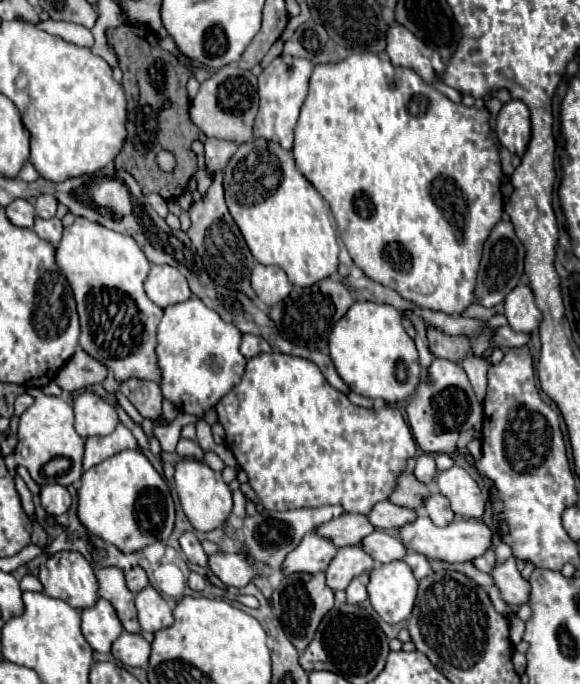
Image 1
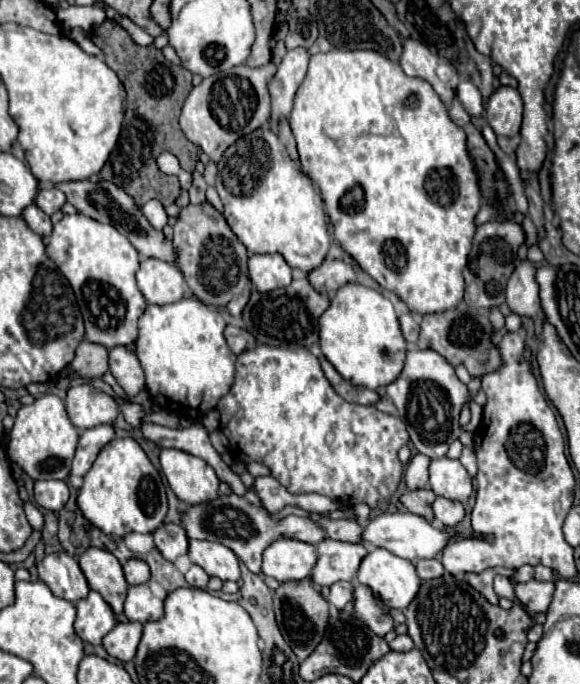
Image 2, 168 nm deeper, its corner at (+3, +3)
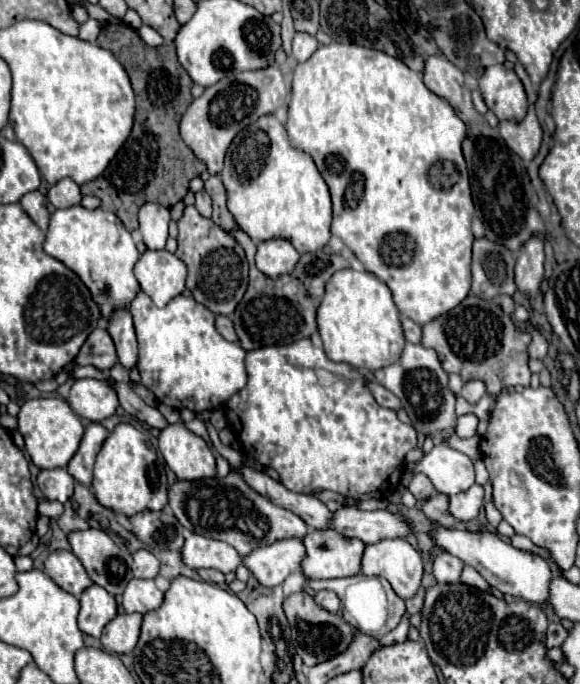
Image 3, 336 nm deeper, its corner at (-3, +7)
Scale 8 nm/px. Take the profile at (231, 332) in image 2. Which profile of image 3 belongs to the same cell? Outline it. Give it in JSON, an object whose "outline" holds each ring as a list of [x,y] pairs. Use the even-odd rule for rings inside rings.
{"outline":[[[219,315],[217,317],[217,323],[215,323],[215,327],[217,327],[217,331],[227,339],[227,341],[231,341],[231,343],[237,343],[237,333],[235,333],[235,327],[233,327],[233,321],[229,319],[229,317],[225,317],[225,315]]]}

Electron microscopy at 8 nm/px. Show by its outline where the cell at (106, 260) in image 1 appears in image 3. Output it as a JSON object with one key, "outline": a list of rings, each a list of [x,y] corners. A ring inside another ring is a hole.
{"outline":[[[81,205],[57,209],[51,215],[43,251],[59,259],[63,265],[67,265],[79,275],[79,279],[85,283],[95,303],[99,305],[101,317],[105,321],[109,321],[109,315],[113,315],[117,307],[127,307],[139,293],[139,283],[133,273],[133,267],[139,259],[139,251],[131,239],[131,233],[111,211],[89,211]]]}

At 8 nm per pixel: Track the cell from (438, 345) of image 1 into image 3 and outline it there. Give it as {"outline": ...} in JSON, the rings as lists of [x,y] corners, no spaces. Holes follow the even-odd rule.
{"outline":[[[469,293],[453,311],[423,325],[423,345],[437,351],[443,369],[449,373],[459,373],[463,381],[481,379],[491,395],[499,395],[503,385],[529,385],[529,343],[531,335],[517,331],[513,319],[501,311],[499,301],[485,301],[473,293]]]}

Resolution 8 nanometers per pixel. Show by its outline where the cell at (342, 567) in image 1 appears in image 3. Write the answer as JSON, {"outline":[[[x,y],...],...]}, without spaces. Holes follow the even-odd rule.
{"outline":[[[333,529],[309,531],[303,537],[307,557],[301,567],[309,579],[335,579],[357,575],[361,571],[361,557],[365,543],[359,539],[345,539]]]}

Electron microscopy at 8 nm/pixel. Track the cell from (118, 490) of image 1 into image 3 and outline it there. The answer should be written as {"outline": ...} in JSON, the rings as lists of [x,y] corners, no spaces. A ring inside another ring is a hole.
{"outline":[[[121,423],[111,431],[97,455],[91,489],[103,507],[109,507],[125,517],[133,517],[141,511],[161,511],[167,505],[165,465],[157,461],[145,433],[129,423]]]}

